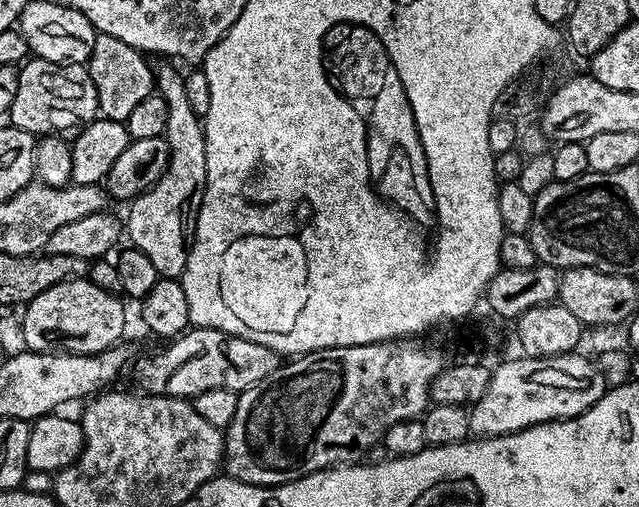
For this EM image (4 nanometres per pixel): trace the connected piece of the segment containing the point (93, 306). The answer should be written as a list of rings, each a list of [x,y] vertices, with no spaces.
[[[86,277],[66,279],[33,297],[23,315],[23,339],[29,351],[65,351],[96,355],[116,346],[127,327],[124,300],[116,292],[93,285]]]

